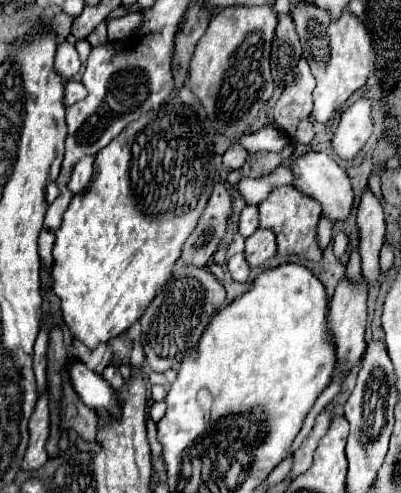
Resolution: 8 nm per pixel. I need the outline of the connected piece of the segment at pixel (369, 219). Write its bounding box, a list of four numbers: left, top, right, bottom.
[357,189,385,283]

